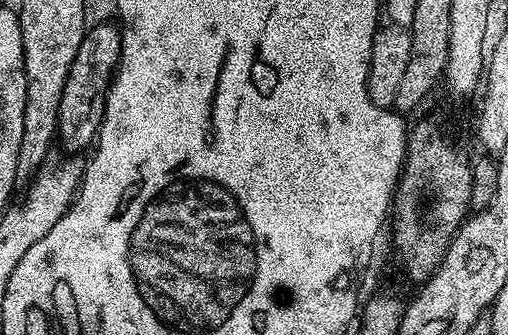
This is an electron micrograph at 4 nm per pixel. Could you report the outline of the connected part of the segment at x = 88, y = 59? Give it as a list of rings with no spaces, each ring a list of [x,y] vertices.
[[[110,21],[87,30],[72,61],[58,109],[58,139],[68,151],[80,151],[97,138],[108,89],[120,62],[120,32],[119,26]]]

